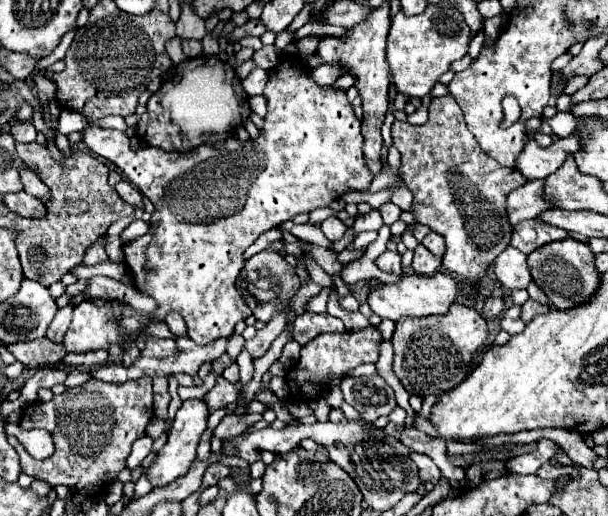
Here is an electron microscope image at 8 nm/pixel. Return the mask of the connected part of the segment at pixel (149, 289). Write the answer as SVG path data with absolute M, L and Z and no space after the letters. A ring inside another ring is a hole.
M287 55L287 59L281 59L281 63L271 69L269 83L265 87L269 111L261 135L255 141L249 139L239 143L235 137L231 137L221 145L199 145L193 149L193 153L167 153L157 147L133 151L129 147L129 137L121 131L105 131L95 125L89 125L83 131L83 141L87 147L95 155L115 163L125 177L155 205L149 231L143 237L125 243L121 249L123 263L133 275L135 289L153 297L157 309L153 313L145 313L119 299L107 299L105 305L81 301L73 309L73 321L63 339L67 353L87 353L109 349L111 345L125 345L123 331L127 331L127 335L145 333L151 323L163 323L171 311L177 311L185 319L189 337L199 345L207 345L217 337L229 337L235 323L251 315L251 309L235 289L235 281L245 265L245 249L253 245L261 233L283 225L295 215L311 213L317 207L327 207L347 191L365 191L369 187L373 177L361 151L361 123L353 115L345 91L333 91L331 87L317 85L303 67L305 65L299 57ZM115 305L121 309L121 319L115 319Z

